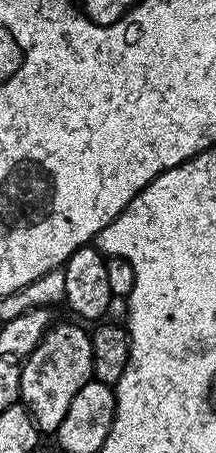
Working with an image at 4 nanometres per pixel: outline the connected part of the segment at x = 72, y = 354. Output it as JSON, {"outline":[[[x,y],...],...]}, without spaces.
{"outline":[[[55,321],[46,335],[36,344],[36,348],[30,354],[27,354],[20,372],[20,402],[26,407],[26,411],[32,416],[32,420],[37,424],[39,431],[43,435],[57,435],[60,428],[60,420],[68,413],[68,404],[72,404],[72,399],[76,397],[76,392],[84,388],[86,382],[92,378],[92,344],[87,327],[77,321],[58,322]]]}

